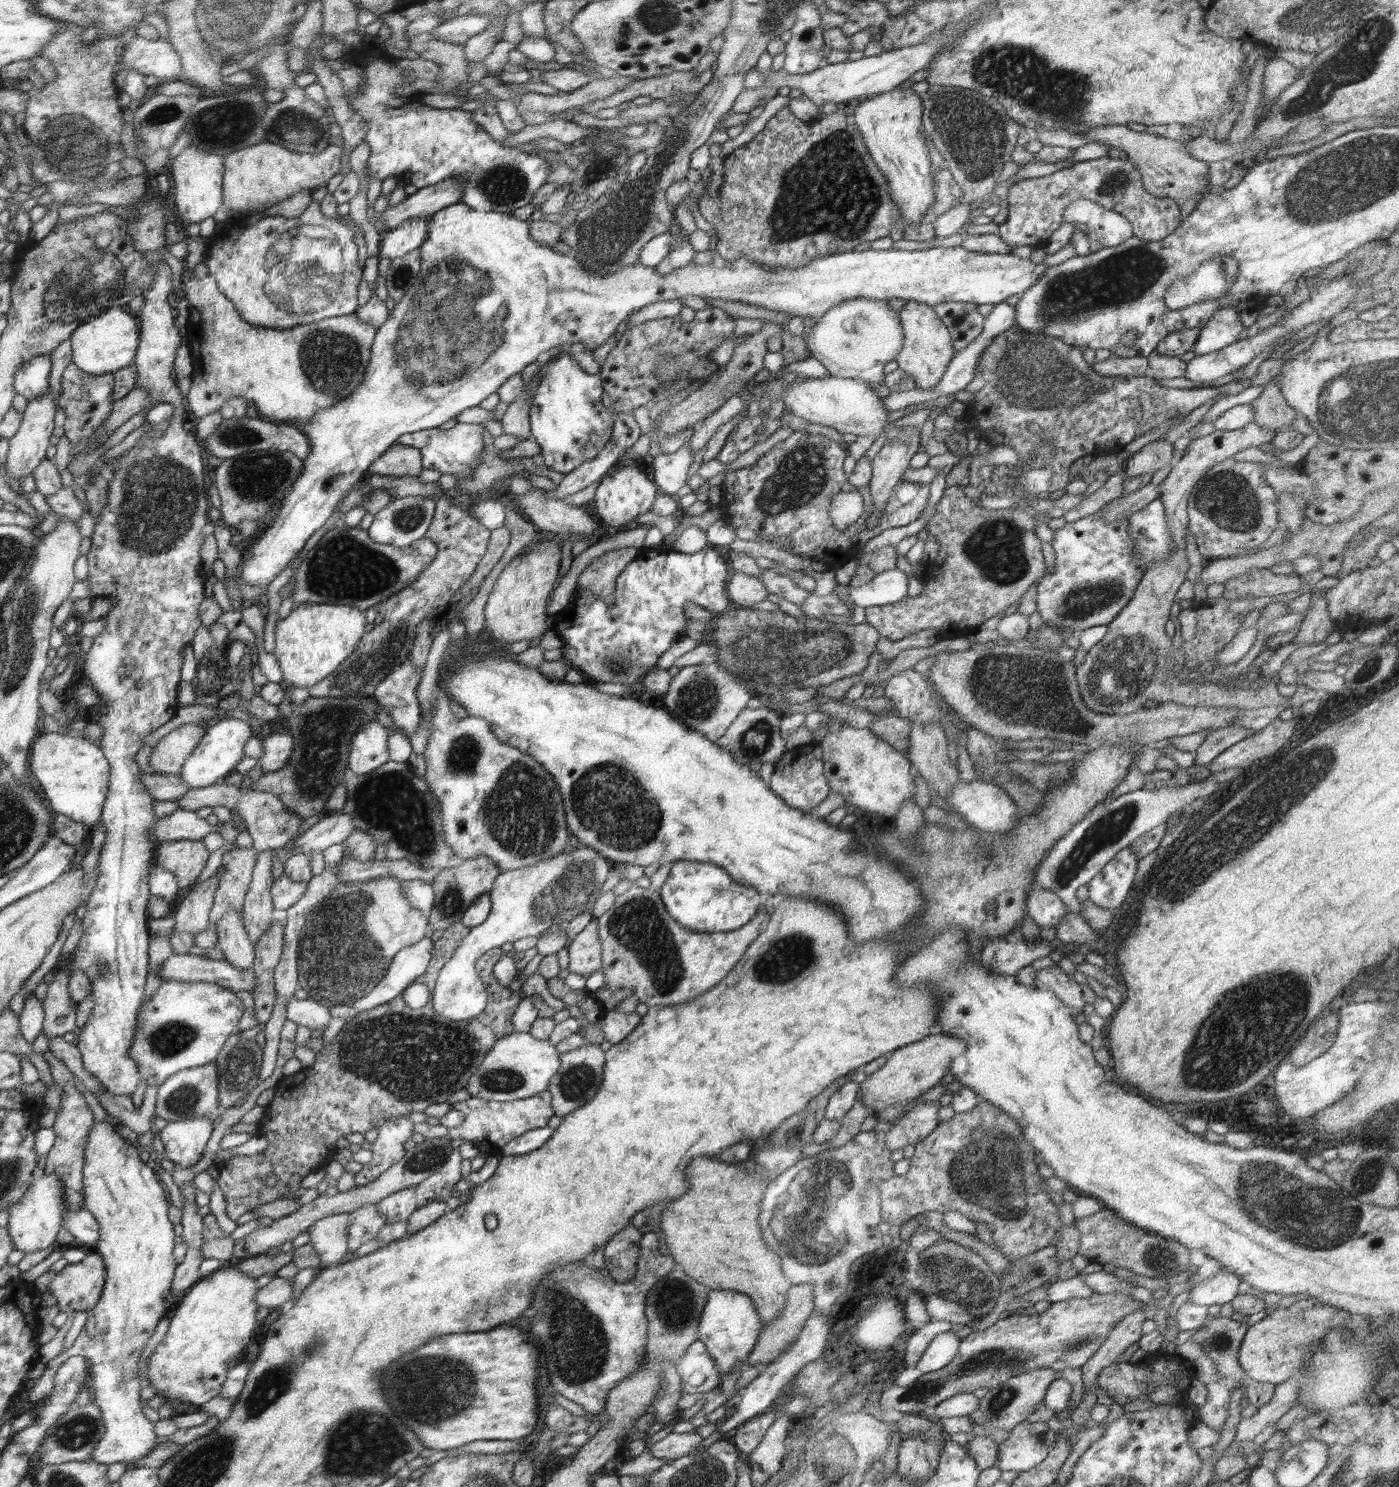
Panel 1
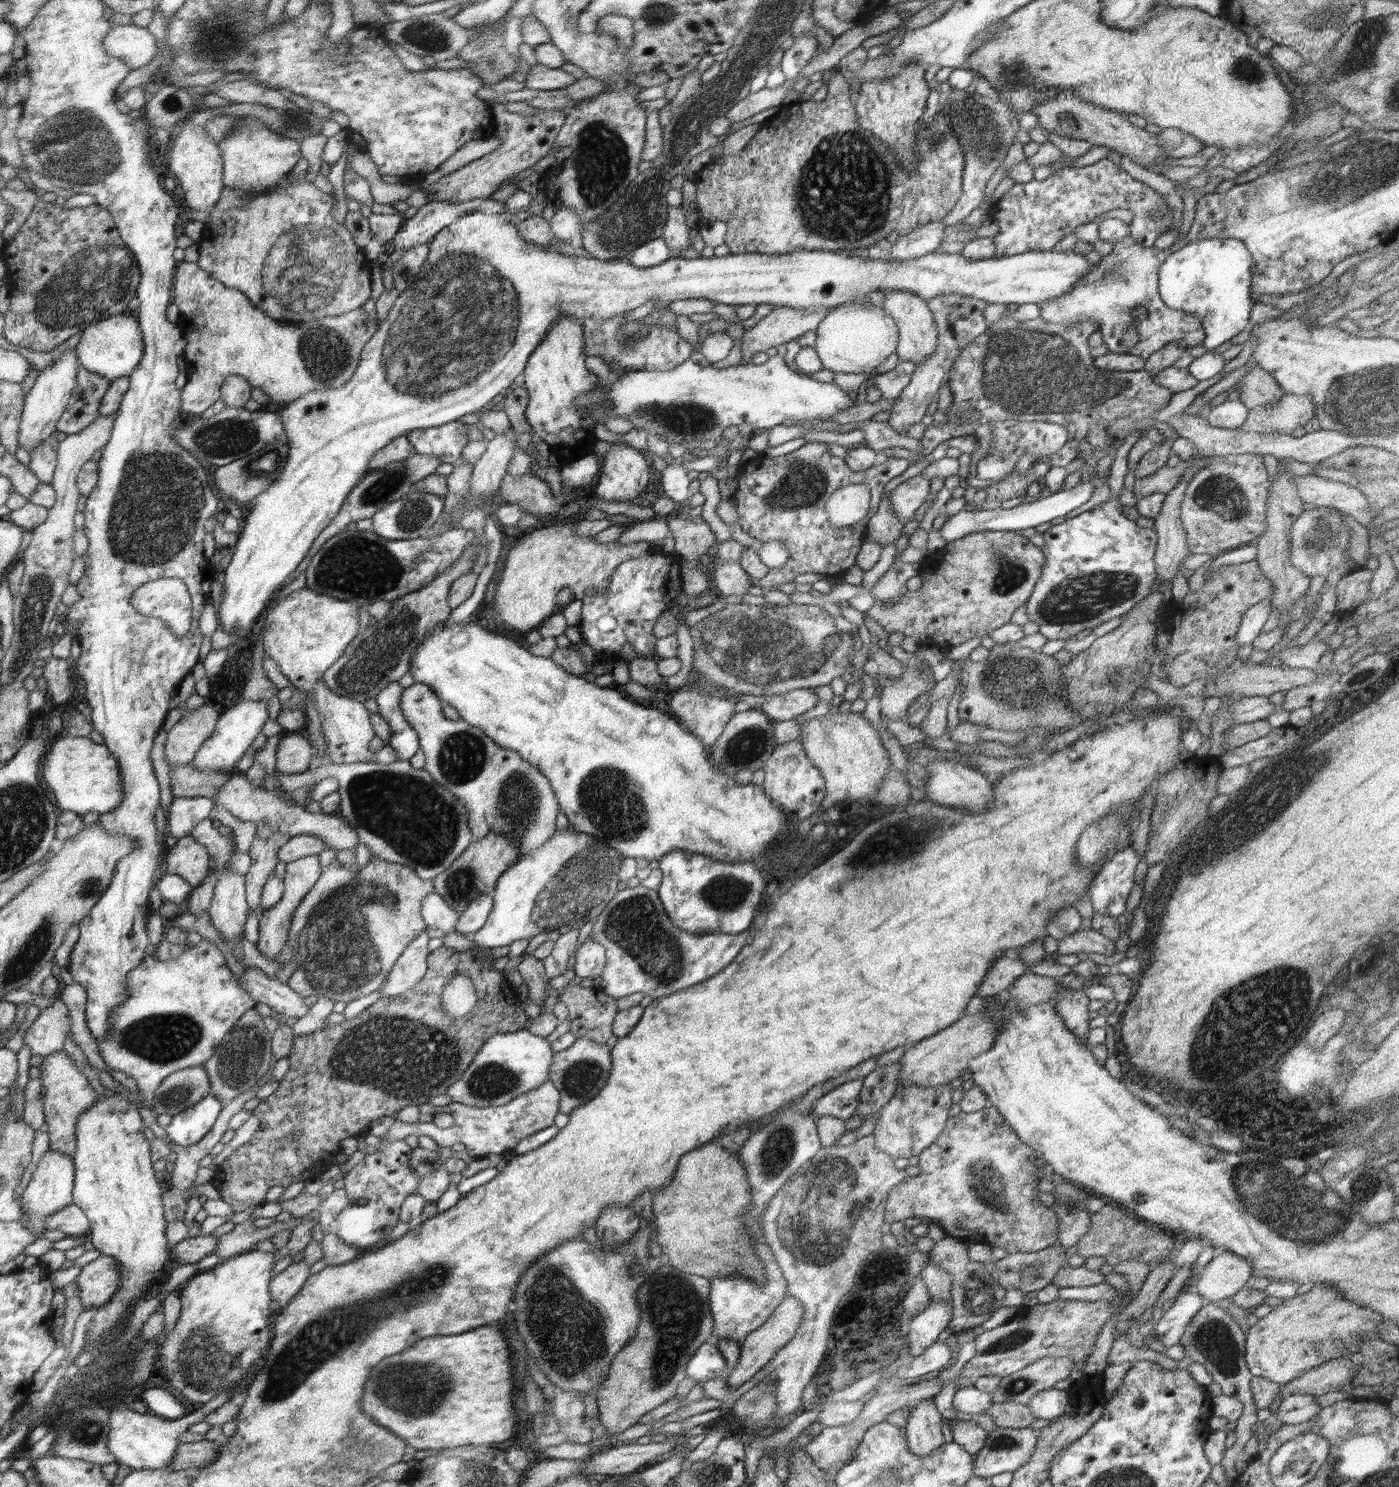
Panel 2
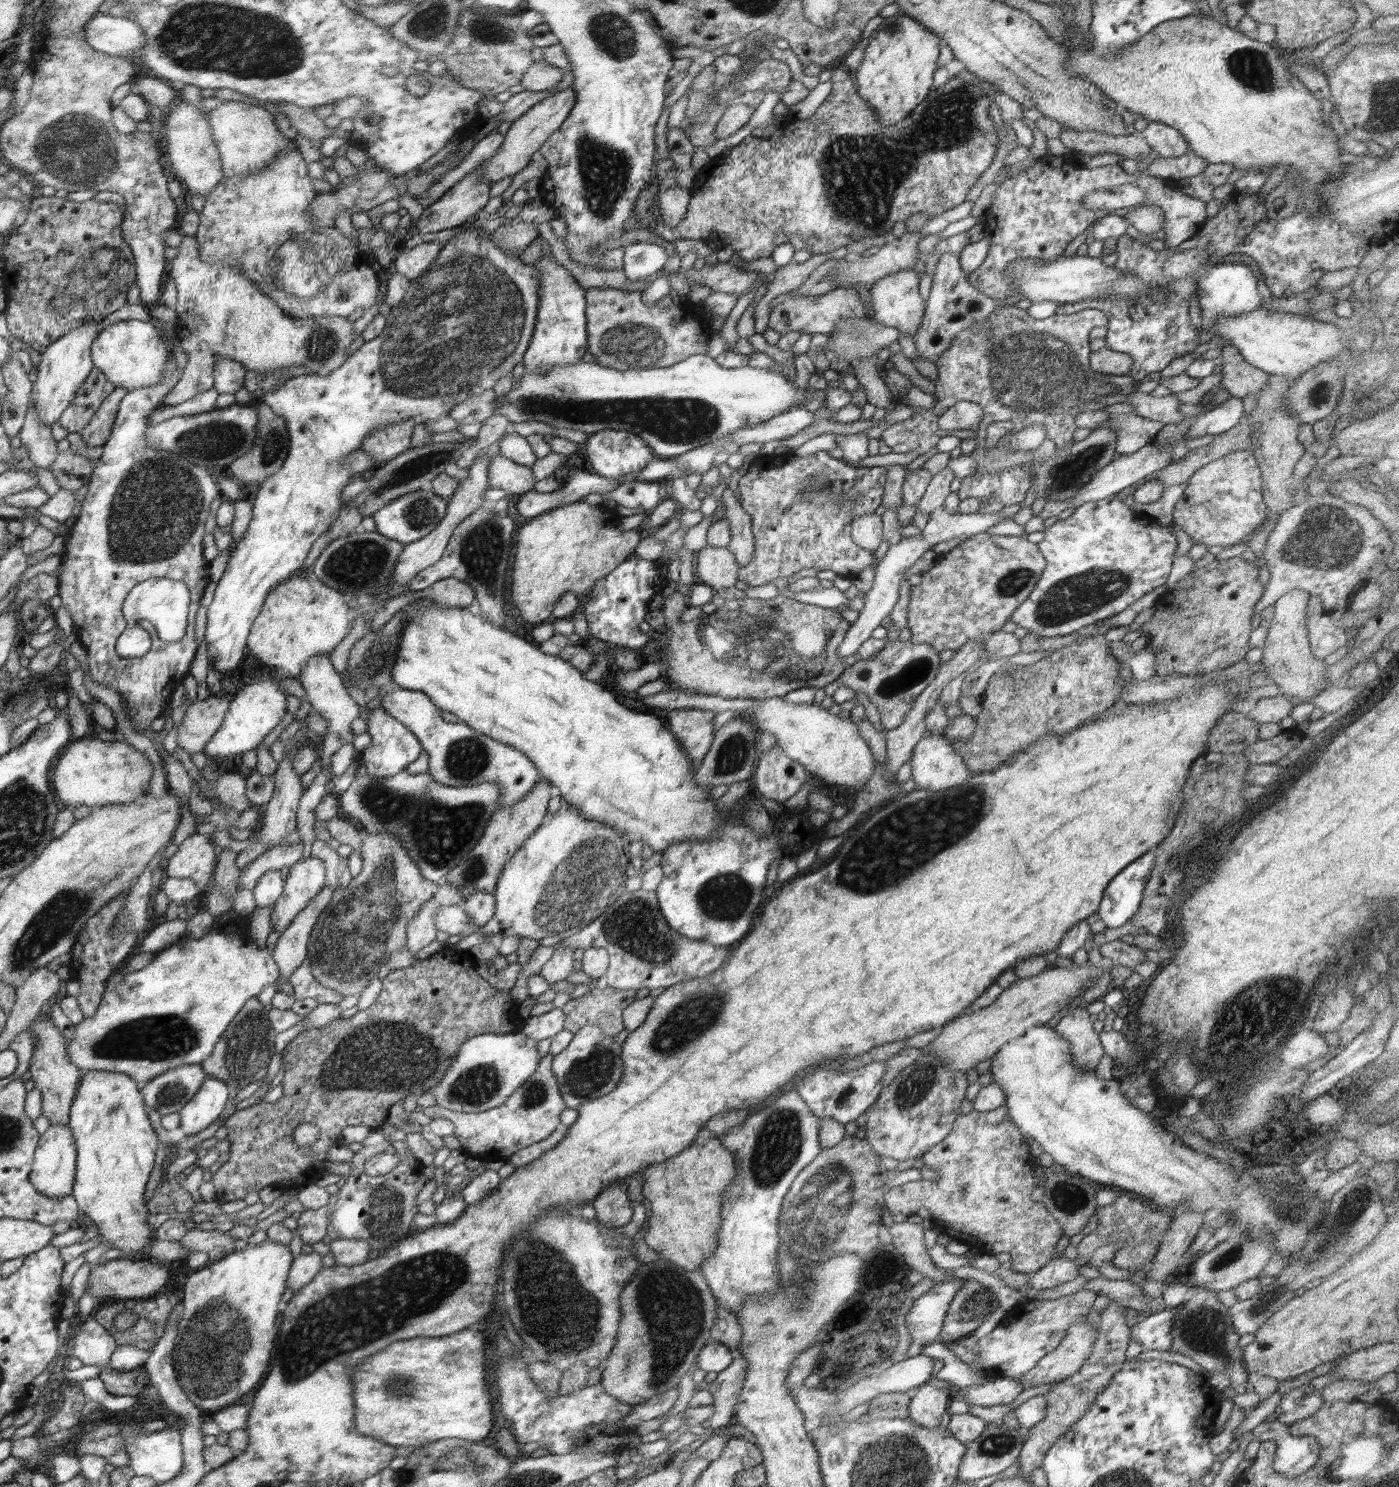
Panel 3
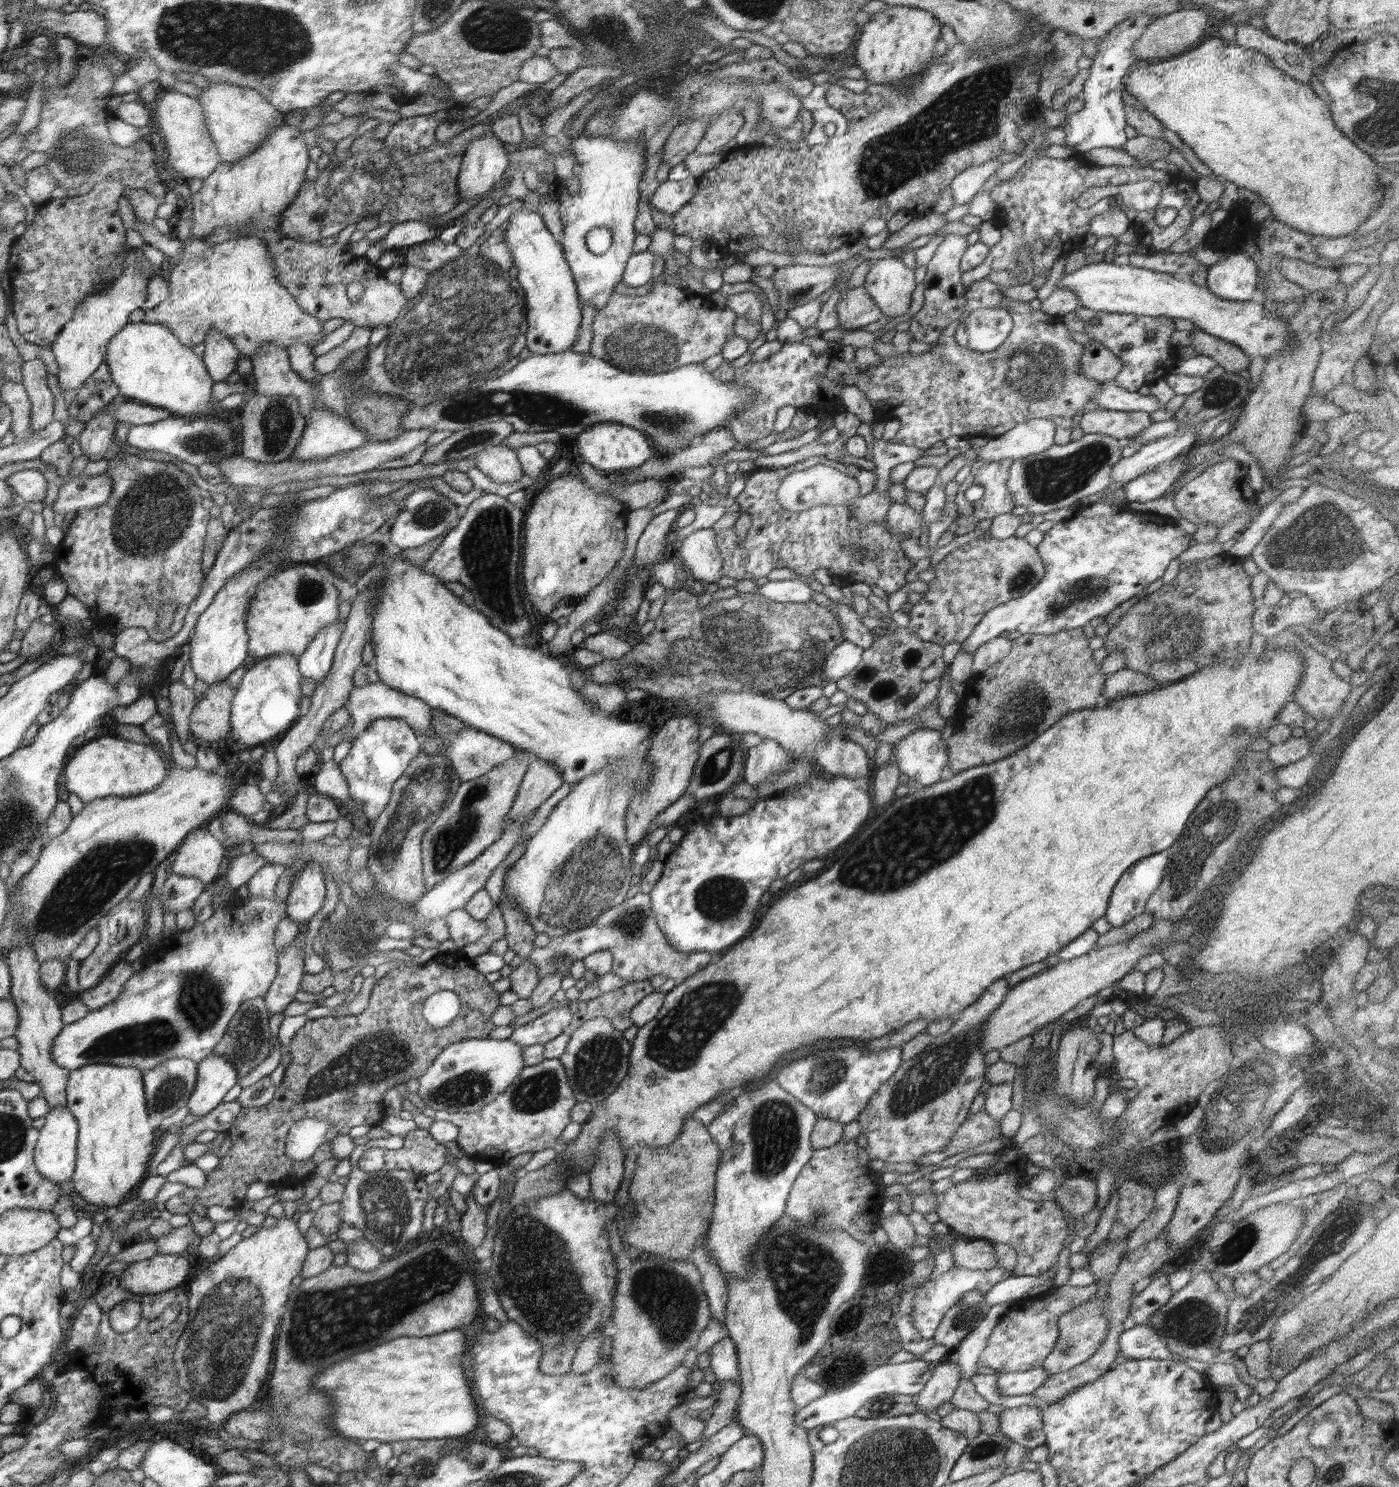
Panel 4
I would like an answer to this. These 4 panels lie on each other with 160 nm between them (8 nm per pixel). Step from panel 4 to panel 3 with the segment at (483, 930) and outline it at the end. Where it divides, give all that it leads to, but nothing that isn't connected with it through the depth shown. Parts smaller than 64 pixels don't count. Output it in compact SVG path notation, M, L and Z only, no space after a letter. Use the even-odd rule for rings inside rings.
M460 904L440 908L436 912L434 923L436 931L447 932L450 938L466 938L474 932L480 932L482 928L470 923L468 915Z

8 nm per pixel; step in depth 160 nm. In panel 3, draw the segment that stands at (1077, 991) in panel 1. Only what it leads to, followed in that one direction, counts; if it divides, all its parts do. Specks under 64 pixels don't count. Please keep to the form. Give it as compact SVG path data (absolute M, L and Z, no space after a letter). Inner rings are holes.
M1079 1006L1070 1009L1054 1028L1067 1040L1073 1063L1081 1069L1095 1069L1105 1054L1099 1033L1092 1024L1085 1007Z

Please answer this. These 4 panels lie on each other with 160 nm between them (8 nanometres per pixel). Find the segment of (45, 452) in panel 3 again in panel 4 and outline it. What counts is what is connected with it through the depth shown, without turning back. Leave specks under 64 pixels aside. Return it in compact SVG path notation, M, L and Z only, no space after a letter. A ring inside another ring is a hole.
M38 358L22 362L21 373L24 389L32 400L30 431L36 433L53 421L54 395L46 382L46 376L50 374Z

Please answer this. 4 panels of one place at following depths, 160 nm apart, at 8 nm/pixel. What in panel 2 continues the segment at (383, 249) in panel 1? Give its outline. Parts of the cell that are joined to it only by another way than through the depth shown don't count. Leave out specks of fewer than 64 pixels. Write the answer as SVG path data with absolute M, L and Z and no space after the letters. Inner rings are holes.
M476 198L466 202L434 200L421 206L417 214L403 220L400 230L387 246L388 250L411 250L419 245L428 246L434 236L458 217L471 212L502 213L503 207L488 198Z

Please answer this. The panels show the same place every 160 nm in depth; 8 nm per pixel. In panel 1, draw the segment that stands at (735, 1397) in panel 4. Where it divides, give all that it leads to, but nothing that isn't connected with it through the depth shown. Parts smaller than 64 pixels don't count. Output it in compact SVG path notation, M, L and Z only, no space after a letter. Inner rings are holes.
M813 1284L791 1285L786 1308L780 1316L762 1327L747 1362L752 1367L766 1365L780 1356L798 1338L806 1319L815 1310Z

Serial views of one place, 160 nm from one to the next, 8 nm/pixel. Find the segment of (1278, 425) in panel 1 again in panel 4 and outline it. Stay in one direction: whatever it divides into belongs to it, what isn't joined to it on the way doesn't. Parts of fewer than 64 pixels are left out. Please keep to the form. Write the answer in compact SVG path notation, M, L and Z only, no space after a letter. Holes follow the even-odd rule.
M1196 326L1190 330L1190 333L1192 334L1190 346L1194 347L1200 355L1213 358L1225 372L1247 373L1251 358L1239 346L1214 337Z

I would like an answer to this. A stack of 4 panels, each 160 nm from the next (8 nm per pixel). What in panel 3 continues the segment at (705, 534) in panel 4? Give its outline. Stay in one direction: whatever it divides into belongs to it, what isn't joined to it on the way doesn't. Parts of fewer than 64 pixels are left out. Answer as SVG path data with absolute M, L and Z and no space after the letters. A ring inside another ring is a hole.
M706 545L695 552L694 567L698 578L715 592L719 589L734 587L738 582L738 569L734 554L727 548Z

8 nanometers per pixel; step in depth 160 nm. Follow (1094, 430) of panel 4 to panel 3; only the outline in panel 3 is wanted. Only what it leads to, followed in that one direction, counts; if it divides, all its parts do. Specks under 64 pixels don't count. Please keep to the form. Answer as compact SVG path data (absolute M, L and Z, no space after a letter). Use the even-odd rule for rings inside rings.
M1132 412L1109 415L1099 428L1112 428L1116 432L1117 452L1130 455L1154 443L1163 426L1159 420L1150 420Z

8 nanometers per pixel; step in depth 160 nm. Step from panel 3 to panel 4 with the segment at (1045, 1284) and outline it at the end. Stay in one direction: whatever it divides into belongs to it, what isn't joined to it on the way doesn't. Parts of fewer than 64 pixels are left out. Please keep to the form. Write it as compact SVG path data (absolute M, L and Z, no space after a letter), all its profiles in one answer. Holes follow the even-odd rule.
M1056 1266L1040 1276L1018 1276L1012 1274L997 1282L992 1290L985 1293L986 1302L992 1306L1006 1301L1016 1301L1027 1296L1035 1286L1044 1284L1056 1274Z

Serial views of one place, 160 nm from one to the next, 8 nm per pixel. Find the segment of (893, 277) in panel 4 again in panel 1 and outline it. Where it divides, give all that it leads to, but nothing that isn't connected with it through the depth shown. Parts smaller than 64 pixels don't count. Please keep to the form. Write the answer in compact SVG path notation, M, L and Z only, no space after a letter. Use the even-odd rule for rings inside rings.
M908 301L899 312L900 325L904 331L904 344L896 358L900 370L910 374L916 383L915 388L934 388L946 372L955 355L952 337L948 327L939 319L934 307Z

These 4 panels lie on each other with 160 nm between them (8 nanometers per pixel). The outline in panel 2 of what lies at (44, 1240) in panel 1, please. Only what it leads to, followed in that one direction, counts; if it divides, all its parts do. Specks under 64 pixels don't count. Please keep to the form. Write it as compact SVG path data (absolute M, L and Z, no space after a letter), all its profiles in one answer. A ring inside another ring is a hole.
M55 1150L46 1151L36 1170L31 1175L30 1182L26 1185L22 1195L22 1208L25 1219L20 1220L35 1236L42 1237L47 1230L45 1220L51 1214L70 1207L73 1204L73 1188L76 1182L76 1165L69 1156L64 1156Z

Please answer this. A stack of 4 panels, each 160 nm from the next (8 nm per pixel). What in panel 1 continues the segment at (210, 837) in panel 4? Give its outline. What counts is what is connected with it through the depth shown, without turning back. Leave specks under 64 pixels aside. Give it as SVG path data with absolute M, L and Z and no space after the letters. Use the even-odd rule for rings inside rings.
M162 841L155 846L155 860L156 864L177 876L179 888L185 891L185 886L194 884L207 866L208 850L203 841Z

